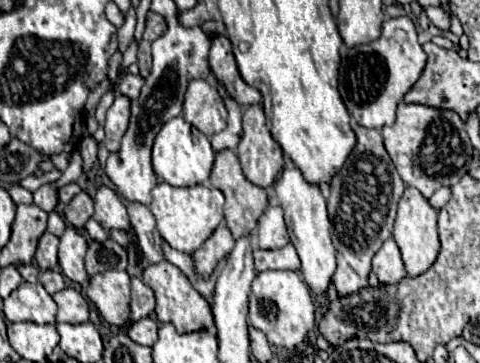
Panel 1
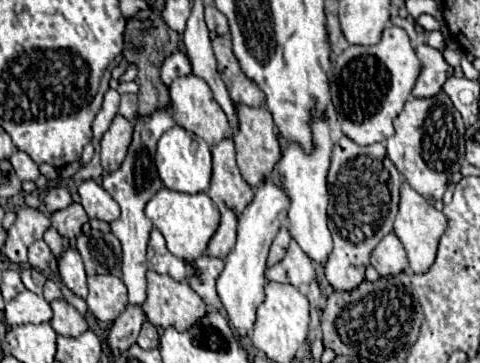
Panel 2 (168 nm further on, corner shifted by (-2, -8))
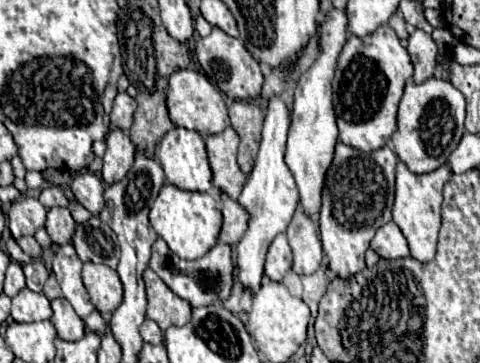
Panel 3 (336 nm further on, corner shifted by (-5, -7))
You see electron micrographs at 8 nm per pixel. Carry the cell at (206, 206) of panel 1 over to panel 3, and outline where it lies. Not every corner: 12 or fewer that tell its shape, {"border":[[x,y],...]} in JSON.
{"border":[[166,183],[150,223],[178,257],[216,245],[222,211],[210,193]]}

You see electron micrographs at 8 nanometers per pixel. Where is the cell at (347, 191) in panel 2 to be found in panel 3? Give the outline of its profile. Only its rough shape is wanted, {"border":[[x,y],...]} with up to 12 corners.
{"border":[[336,143],[320,209],[330,271],[350,279],[392,219],[398,157]]}

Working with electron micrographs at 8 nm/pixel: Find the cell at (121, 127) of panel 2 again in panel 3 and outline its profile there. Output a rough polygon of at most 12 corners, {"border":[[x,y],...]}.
{"border":[[122,129],[106,137],[106,183],[124,179],[134,159],[134,143]]}

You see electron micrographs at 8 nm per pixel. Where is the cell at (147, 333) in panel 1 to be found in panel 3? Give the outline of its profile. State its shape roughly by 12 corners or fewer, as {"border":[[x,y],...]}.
{"border":[[146,319],[140,335],[146,343],[162,343],[162,329]]}

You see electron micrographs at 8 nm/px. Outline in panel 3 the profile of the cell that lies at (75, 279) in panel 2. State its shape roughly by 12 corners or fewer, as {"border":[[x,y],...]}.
{"border":[[74,247],[56,251],[52,271],[74,311],[84,319],[94,305],[82,283]]}

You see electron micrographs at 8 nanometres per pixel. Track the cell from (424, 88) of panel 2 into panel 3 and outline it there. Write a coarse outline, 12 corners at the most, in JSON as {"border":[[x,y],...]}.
{"border":[[416,29],[408,37],[414,81],[424,83],[438,67],[436,41]]}

